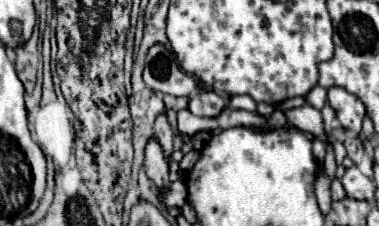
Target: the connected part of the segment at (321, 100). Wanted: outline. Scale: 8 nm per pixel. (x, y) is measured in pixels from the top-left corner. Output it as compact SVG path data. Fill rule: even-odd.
M316 85L316 87L306 95L306 103L312 105L312 107L316 107L316 109L322 109L324 103L326 103L326 89L320 87L320 85Z

